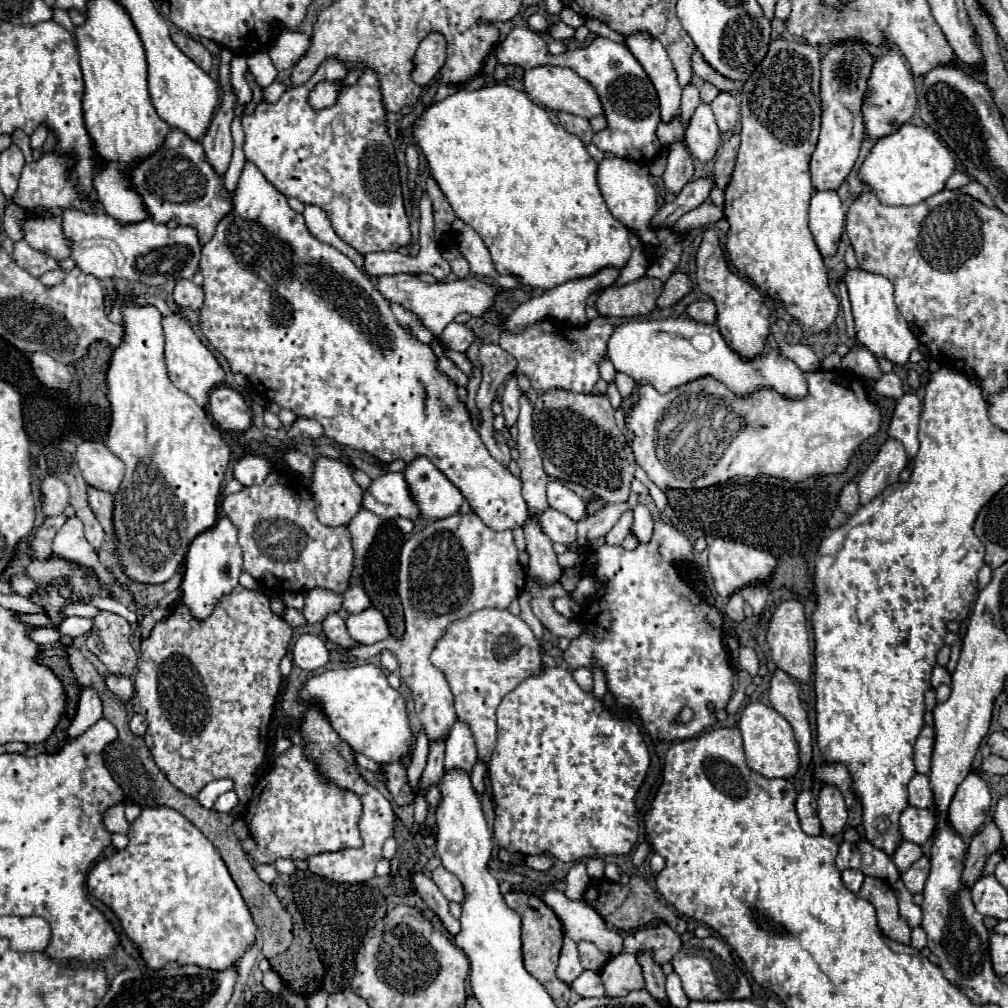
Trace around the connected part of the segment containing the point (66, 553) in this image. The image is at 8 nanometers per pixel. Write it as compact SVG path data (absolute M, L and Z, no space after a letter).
M76 516L68 518L66 524L58 530L54 544L52 544L52 554L68 562L91 568L105 583L124 588L124 585L106 570L99 562L98 556L92 552L92 546L84 538L82 522Z

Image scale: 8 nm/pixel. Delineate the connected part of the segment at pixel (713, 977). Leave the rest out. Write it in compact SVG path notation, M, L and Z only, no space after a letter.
M710 936L710 938L690 938L682 944L680 952L672 958L674 972L682 980L682 988L690 1000L742 1000L750 998L750 984L744 976L744 972L734 962L730 948L722 938Z

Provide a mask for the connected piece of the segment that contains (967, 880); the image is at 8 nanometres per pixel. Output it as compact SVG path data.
M988 822L970 842L968 846L968 854L966 854L966 864L964 864L964 874L962 880L966 886L972 886L976 882L976 878L980 876L980 870L984 866L986 856L990 856L992 852L1002 848L1002 832L996 826L996 822Z

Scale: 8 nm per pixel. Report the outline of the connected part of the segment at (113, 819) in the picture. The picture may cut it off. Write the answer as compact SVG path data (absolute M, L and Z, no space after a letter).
M114 804L110 806L106 812L104 812L104 828L108 832L120 832L120 834L126 834L130 824L126 822L124 818L124 804Z

